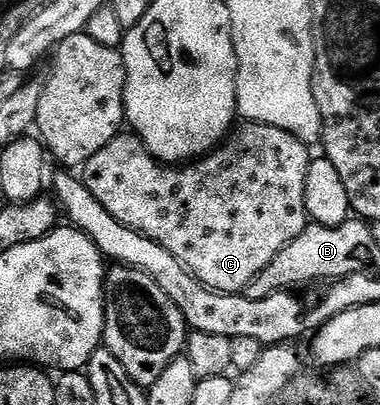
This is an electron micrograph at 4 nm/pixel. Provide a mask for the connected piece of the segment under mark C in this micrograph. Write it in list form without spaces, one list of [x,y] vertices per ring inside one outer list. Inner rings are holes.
[[[245,122],[238,125],[216,150],[210,150],[200,158],[184,164],[166,164],[157,161],[136,134],[122,132],[111,140],[111,144],[107,144],[107,148],[99,148],[99,152],[95,152],[91,160],[87,160],[79,177],[87,192],[91,192],[91,196],[95,196],[95,200],[99,200],[99,204],[103,204],[103,208],[107,208],[107,212],[111,212],[111,216],[119,220],[119,224],[155,240],[155,244],[163,244],[163,248],[167,248],[167,252],[171,252],[175,260],[182,262],[189,273],[195,275],[208,290],[217,290],[221,294],[240,294],[247,288],[247,284],[251,284],[251,280],[255,280],[255,276],[259,276],[259,272],[263,272],[263,268],[267,268],[267,264],[271,264],[271,260],[275,260],[275,256],[279,256],[279,252],[283,252],[283,248],[287,248],[287,244],[291,244],[291,240],[295,240],[295,236],[299,236],[299,232],[305,230],[309,222],[309,213],[305,207],[305,177],[311,161],[309,150],[306,143],[299,141],[295,135],[283,128]]]

